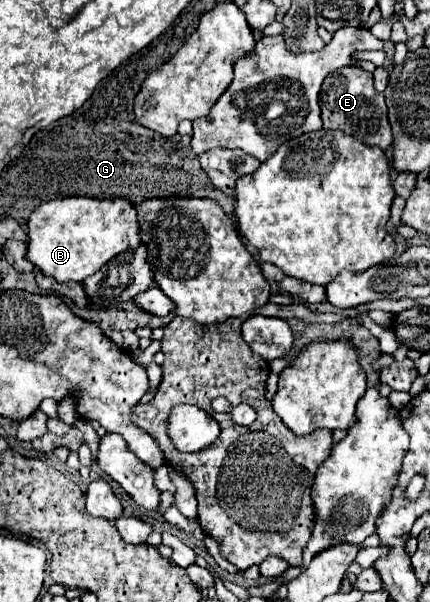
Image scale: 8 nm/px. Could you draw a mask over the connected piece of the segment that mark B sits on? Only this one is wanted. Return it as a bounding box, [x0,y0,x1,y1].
[27,197,139,283]

